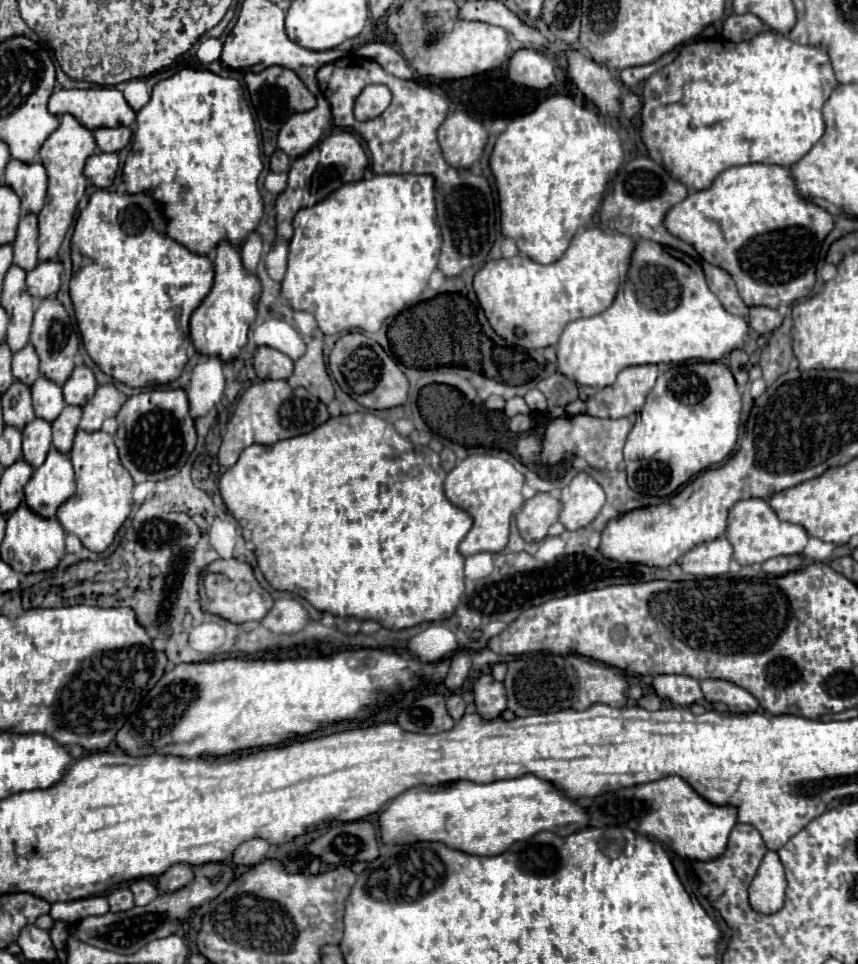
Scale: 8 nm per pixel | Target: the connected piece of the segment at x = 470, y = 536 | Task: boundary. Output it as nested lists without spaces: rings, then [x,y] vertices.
[[[492,454],[468,456],[454,470],[448,472],[444,482],[446,498],[454,506],[466,510],[474,520],[474,526],[460,542],[462,556],[472,556],[476,552],[500,552],[506,546],[510,518],[524,504],[522,484],[524,484],[524,476],[508,460],[502,460]]]

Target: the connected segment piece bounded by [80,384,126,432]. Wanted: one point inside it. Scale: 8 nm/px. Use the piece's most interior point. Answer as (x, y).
(107, 401)

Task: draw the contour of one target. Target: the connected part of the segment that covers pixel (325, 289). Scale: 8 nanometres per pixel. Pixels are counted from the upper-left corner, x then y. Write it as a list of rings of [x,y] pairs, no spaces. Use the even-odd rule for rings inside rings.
[[[380,174],[372,176],[368,180],[358,180],[350,184],[342,184],[338,190],[334,190],[330,196],[320,200],[312,208],[302,208],[298,210],[294,218],[294,236],[290,240],[290,256],[288,256],[288,268],[282,280],[282,294],[286,296],[288,304],[294,310],[310,312],[318,320],[318,326],[324,334],[340,334],[340,332],[350,332],[354,330],[364,330],[364,332],[378,332],[378,328],[384,324],[384,320],[390,316],[398,316],[404,308],[414,306],[420,302],[420,294],[428,284],[430,274],[434,272],[438,264],[438,252],[442,246],[442,234],[438,228],[438,218],[436,218],[436,200],[434,200],[434,178],[428,174]]]

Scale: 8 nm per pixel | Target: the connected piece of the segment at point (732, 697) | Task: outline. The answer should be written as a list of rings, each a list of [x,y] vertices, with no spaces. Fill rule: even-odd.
[[[702,680],[702,692],[706,702],[724,702],[730,712],[756,712],[758,700],[744,688],[728,680]]]

